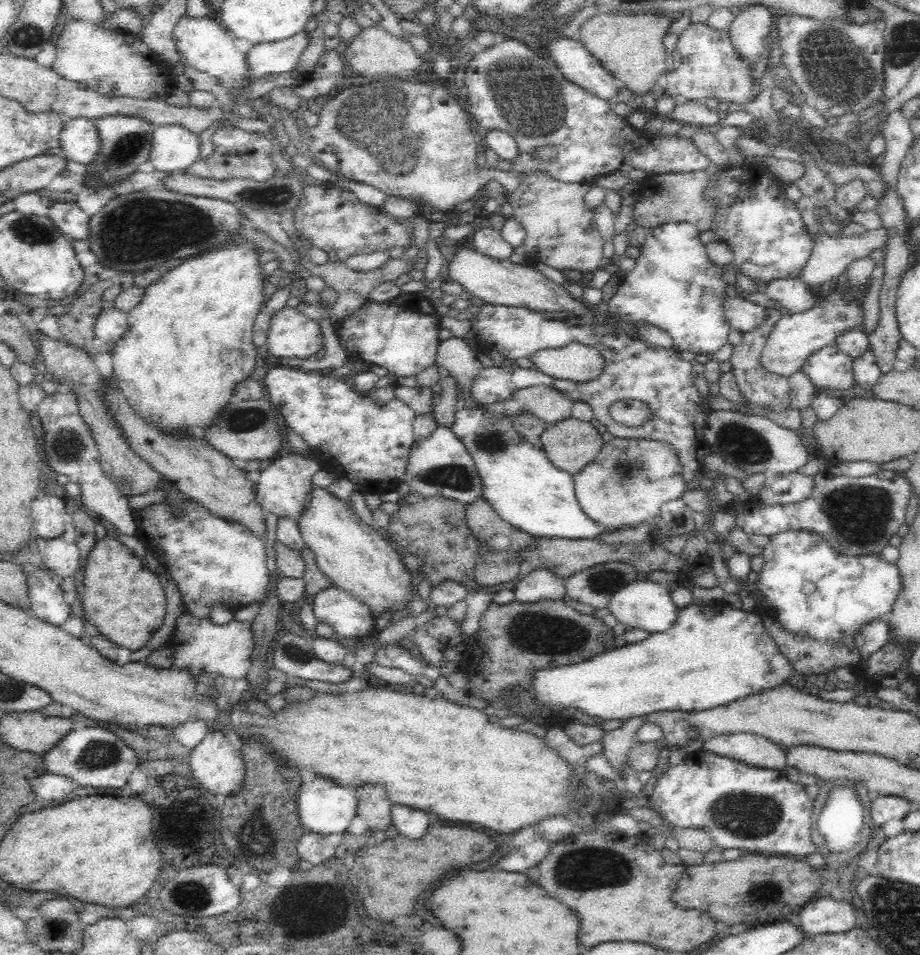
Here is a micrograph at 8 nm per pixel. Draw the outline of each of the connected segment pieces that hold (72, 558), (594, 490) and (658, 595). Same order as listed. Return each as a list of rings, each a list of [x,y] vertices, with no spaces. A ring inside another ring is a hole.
[[[61,536],[53,539],[36,538],[43,564],[49,571],[66,578],[78,572],[78,548],[68,544]]]
[[[616,438],[603,443],[600,453],[582,471],[573,474],[574,494],[596,525],[606,529],[634,527],[654,521],[660,507],[687,491],[677,453],[668,443],[647,438]]]
[[[650,580],[631,582],[617,590],[610,598],[607,608],[610,610],[610,614],[615,616],[617,622],[626,627],[642,629],[649,633],[668,630],[676,622],[676,614],[680,609],[673,604],[671,592],[666,589],[666,586]]]

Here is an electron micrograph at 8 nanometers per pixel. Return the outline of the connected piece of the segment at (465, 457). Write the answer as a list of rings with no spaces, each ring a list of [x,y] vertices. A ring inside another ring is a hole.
[[[438,425],[436,430],[418,442],[412,442],[411,452],[405,467],[401,482],[406,482],[412,493],[422,497],[442,497],[470,504],[480,497],[480,477],[474,467],[470,454],[465,450],[464,443],[460,441],[452,429]]]

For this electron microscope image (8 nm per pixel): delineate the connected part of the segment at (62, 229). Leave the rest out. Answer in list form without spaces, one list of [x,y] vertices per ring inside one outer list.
[[[56,200],[48,210],[48,217],[58,231],[71,239],[86,238],[90,217],[77,205]]]

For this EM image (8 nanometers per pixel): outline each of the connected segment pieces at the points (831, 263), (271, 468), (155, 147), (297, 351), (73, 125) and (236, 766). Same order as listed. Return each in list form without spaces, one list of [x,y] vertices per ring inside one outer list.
[[[882,226],[878,230],[869,230],[861,234],[850,236],[849,240],[830,237],[824,230],[819,234],[819,237],[814,241],[812,254],[809,256],[804,268],[801,269],[797,277],[806,285],[806,287],[817,291],[826,281],[831,281],[835,278],[841,279],[841,274],[844,268],[848,266],[848,262],[856,260],[856,258],[866,257],[866,254],[874,248],[884,248],[886,244],[886,227]]]
[[[281,454],[279,459],[272,464],[264,464],[258,480],[254,482],[256,501],[262,509],[262,514],[265,516],[268,513],[273,513],[277,518],[298,518],[304,510],[304,504],[308,502],[308,494],[310,494],[313,484],[312,476],[320,470],[322,468],[316,459],[288,454]]]
[[[178,125],[155,126],[149,161],[155,170],[179,172],[198,159],[199,135]]]
[[[284,306],[273,313],[266,344],[267,360],[313,358],[322,345],[319,322],[305,316],[298,306]]]
[[[76,118],[64,122],[59,134],[59,146],[68,160],[90,164],[98,154],[98,138],[93,120]]]
[[[219,728],[211,730],[202,741],[191,749],[189,758],[191,773],[210,792],[214,792],[214,794],[234,794],[236,790],[240,790],[240,784],[244,780],[244,761],[236,742],[224,731]]]

